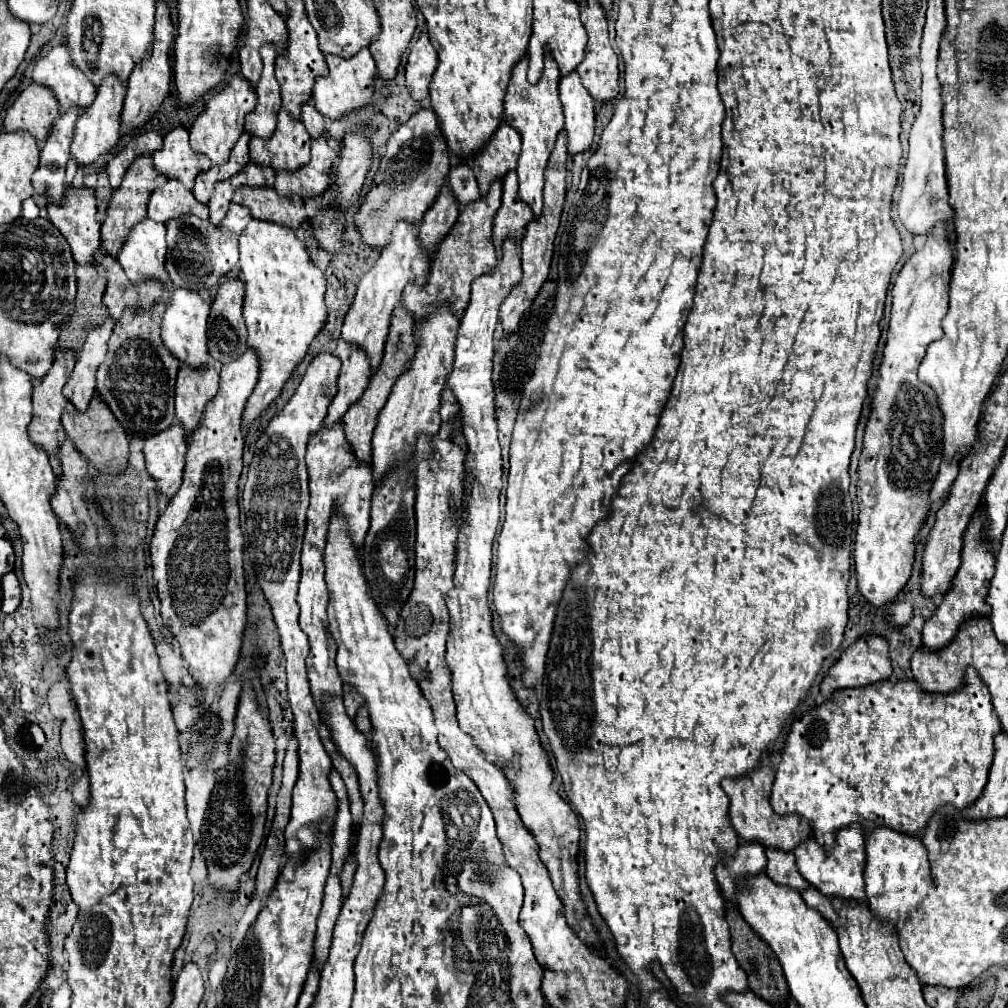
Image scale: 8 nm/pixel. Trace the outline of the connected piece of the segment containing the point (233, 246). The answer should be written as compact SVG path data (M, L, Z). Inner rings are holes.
M231 203L225 219L219 225L213 225L211 221L203 221L197 215L181 215L177 219L171 219L165 223L167 227L167 261L165 269L169 273L169 279L175 287L189 287L195 291L207 291L207 287L213 287L225 273L229 273L237 261L237 239L241 231L245 229L245 223L249 223L251 211L245 205Z

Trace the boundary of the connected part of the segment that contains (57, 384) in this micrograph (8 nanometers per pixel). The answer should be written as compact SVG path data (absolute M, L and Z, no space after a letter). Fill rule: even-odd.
M57 347L55 349L55 359L53 359L53 365L51 369L47 371L47 375L37 381L33 385L33 419L29 423L29 437L39 445L43 447L49 455L57 455L57 447L59 447L59 425L61 425L61 415L63 411L73 411L73 403L63 395L63 385L65 385L65 379L69 377L69 371L73 369L73 349L61 349Z

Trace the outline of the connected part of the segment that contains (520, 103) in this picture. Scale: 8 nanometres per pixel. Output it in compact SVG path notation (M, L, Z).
M545 55L545 69L537 83L529 83L527 79L529 69L529 57L521 59L511 73L511 81L505 95L505 121L513 125L523 139L523 149L519 155L517 175L519 175L519 195L525 203L533 207L535 215L541 215L543 209L543 187L545 187L545 167L549 161L549 155L555 147L557 133L563 129L563 115L561 115L561 101L557 95L559 87L559 65L555 63L553 55Z

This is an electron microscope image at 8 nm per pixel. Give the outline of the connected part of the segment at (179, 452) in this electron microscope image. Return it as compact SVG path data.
M181 423L167 427L161 433L145 439L143 455L147 471L159 481L159 493L173 497L181 485L183 461L187 451L187 433Z

